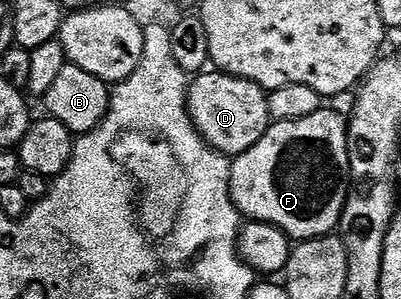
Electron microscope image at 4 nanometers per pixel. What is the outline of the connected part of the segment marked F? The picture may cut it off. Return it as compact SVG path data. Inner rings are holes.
M323 107L303 119L279 121L245 153L236 154L229 167L229 190L237 212L249 221L262 221L283 230L290 242L330 236L340 226L349 194L349 127L346 114Z

